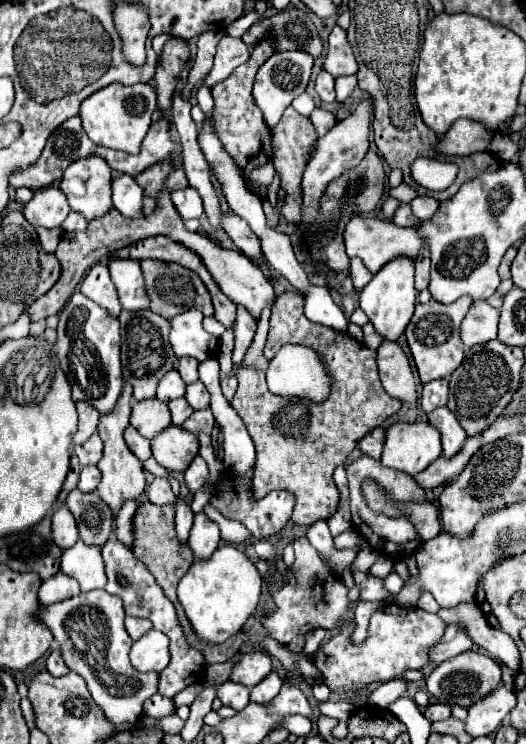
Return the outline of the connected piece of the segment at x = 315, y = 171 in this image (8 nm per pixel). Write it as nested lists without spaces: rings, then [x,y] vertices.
[[[367,97],[365,101],[361,101],[357,105],[357,109],[345,119],[345,121],[339,121],[323,139],[317,139],[317,145],[315,145],[315,153],[311,157],[311,161],[307,163],[305,167],[305,173],[303,173],[303,223],[311,225],[317,211],[319,211],[319,199],[327,187],[329,181],[337,179],[339,175],[343,175],[347,169],[355,167],[363,155],[367,153],[369,149],[369,123],[371,123],[371,113],[373,113],[373,99]]]

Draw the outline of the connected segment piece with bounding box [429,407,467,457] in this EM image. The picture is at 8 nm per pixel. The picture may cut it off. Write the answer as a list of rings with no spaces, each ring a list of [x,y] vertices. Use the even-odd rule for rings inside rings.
[[[439,407],[437,411],[429,413],[429,423],[441,433],[443,455],[453,457],[461,449],[461,445],[463,445],[463,441],[467,437],[467,433],[459,425],[457,417],[447,407]]]

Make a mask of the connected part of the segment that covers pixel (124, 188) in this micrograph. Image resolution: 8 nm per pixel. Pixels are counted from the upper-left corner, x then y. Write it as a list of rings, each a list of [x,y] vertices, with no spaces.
[[[121,175],[113,179],[113,205],[125,217],[141,217],[143,189],[135,183],[131,175]]]

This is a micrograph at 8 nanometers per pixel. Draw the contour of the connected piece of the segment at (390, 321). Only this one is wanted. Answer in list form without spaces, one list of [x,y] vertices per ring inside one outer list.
[[[397,257],[389,261],[385,267],[381,267],[381,271],[375,273],[369,285],[361,291],[361,301],[359,301],[361,309],[367,313],[375,331],[387,341],[397,341],[413,317],[417,303],[417,291],[413,285],[413,265],[415,263],[409,257]]]

